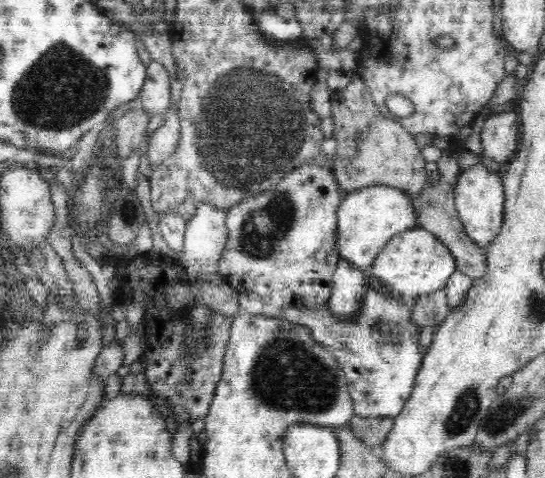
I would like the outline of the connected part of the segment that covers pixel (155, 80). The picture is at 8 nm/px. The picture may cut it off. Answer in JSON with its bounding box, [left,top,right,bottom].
[139,60,170,120]

